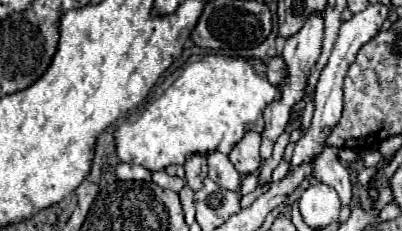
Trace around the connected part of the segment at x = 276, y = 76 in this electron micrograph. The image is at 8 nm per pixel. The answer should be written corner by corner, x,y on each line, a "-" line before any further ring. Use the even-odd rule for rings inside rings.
272,57
268,63
266,63
266,77
268,77
268,81
272,83
272,85
276,85
276,83
280,83
282,79
284,79
284,75
286,75
286,65
284,65
284,61
282,61
282,57

